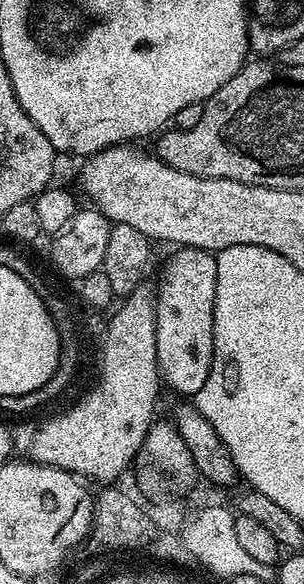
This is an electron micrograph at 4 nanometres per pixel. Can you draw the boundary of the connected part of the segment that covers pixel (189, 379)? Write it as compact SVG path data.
M194 246L177 248L165 262L157 291L157 369L160 377L181 396L196 396L207 384L213 359L213 301L217 259Z

